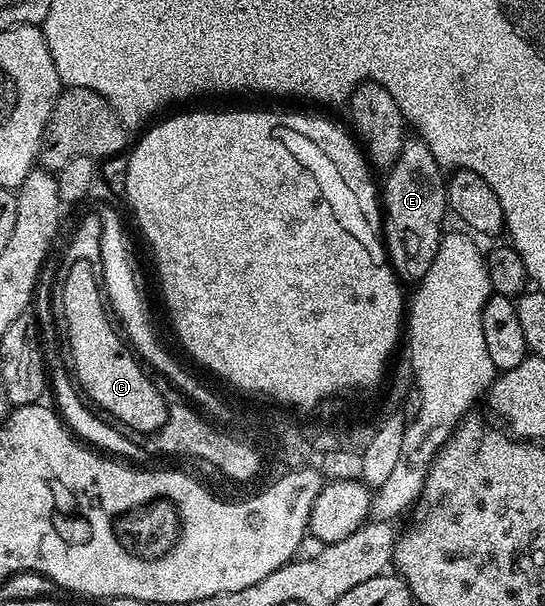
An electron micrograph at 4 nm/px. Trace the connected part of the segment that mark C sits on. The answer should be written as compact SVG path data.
M81 262L62 276L62 286L63 318L67 321L67 342L71 345L69 366L78 389L91 402L95 401L92 403L96 407L111 412L117 423L127 425L128 431L136 430L135 434L142 436L159 430L166 422L167 399L162 393L159 395L150 376L142 370L140 359L117 329L101 289L100 275Z

